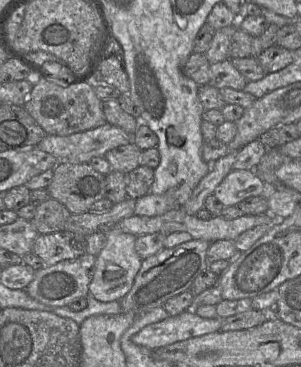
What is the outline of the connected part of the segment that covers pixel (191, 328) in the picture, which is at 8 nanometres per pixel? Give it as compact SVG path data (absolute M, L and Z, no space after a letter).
M189 309L147 325L132 337L132 341L138 346L155 350L190 338L219 332L221 326L221 318L202 318Z

